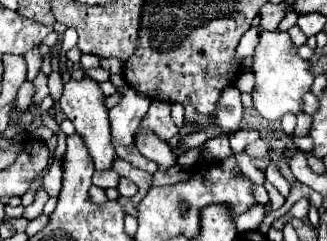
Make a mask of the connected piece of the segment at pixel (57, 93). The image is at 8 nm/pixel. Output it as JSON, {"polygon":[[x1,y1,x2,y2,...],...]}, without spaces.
{"polygon":[[50,72,50,76,48,76,48,86,50,86,50,96,54,98,54,102,58,102,60,96,62,96,62,88,64,88,62,74,60,74,60,72]]}

